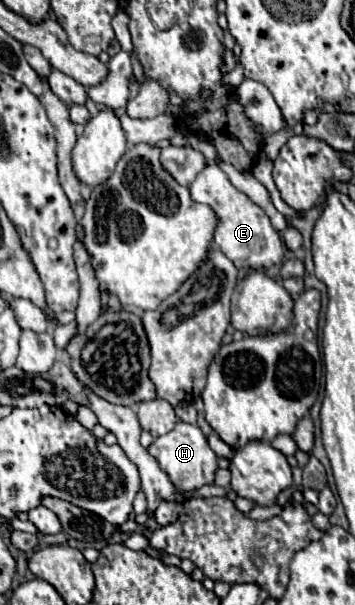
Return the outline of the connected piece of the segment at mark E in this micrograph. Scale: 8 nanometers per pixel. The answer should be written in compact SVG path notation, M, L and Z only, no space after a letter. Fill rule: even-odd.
M206 165L196 181L188 185L190 195L196 203L208 205L216 219L216 231L214 231L214 243L222 249L222 253L238 267L238 269L266 269L272 265L278 265L284 255L282 239L278 231L268 221L268 215L254 205L242 191L238 191L226 177L226 173L216 165Z

